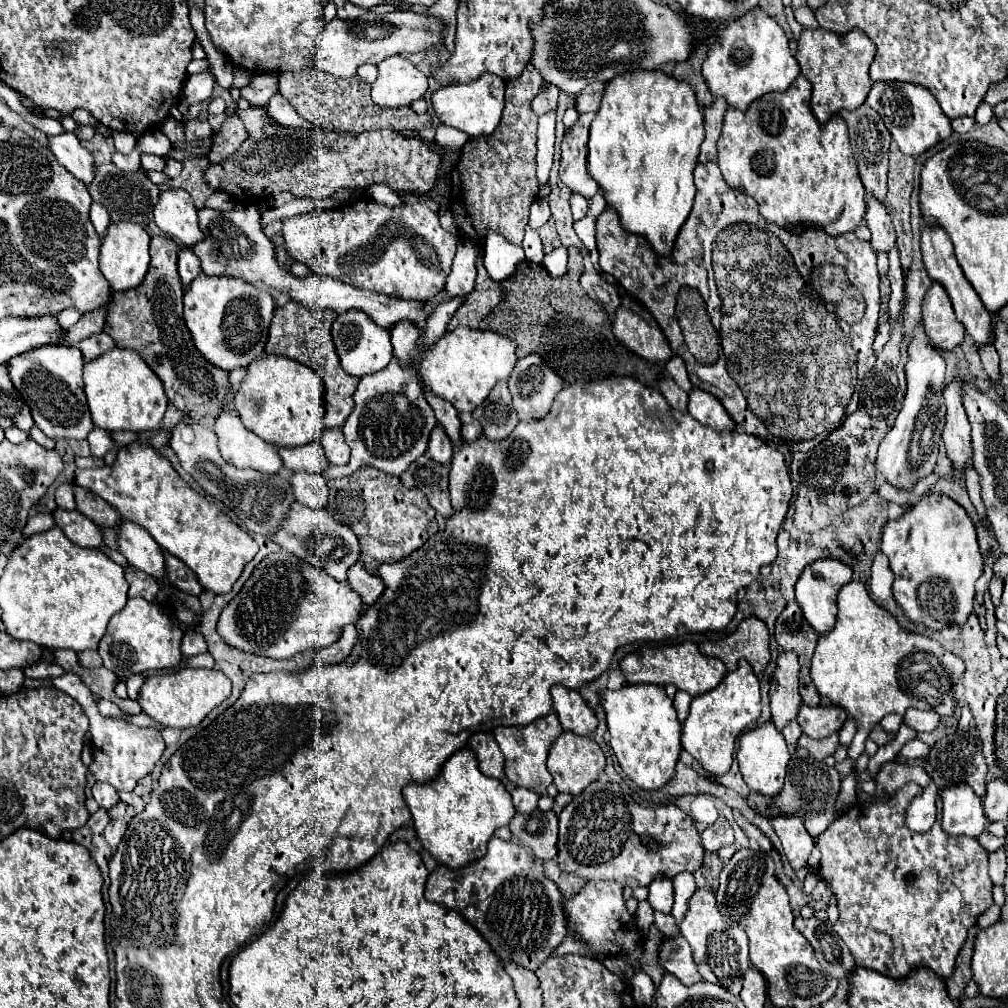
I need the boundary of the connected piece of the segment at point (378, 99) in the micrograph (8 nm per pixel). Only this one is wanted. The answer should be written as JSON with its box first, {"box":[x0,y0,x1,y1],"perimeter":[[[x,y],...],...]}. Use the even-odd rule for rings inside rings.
{"box":[372,56,428,108],"perimeter":[[[402,56],[378,64],[378,78],[372,84],[372,100],[382,108],[410,106],[428,90],[426,76]]]}

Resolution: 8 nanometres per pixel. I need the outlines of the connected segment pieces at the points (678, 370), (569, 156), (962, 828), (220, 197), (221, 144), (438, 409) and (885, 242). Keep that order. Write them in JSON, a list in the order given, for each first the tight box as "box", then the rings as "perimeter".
[{"box":[666,356,694,392],"perimeter":[[[674,356],[672,360],[668,360],[668,362],[666,362],[666,370],[668,370],[668,374],[674,378],[674,382],[676,382],[684,392],[692,392],[694,384],[690,382],[690,378],[688,378],[688,374],[686,374],[686,368],[684,368],[684,362],[682,362],[680,356]]]},{"box":[560,112,598,198],"perimeter":[[[596,112],[580,114],[576,126],[568,128],[562,142],[562,158],[560,158],[560,180],[574,194],[582,194],[584,198],[592,198],[598,188],[586,172],[586,144],[588,144],[588,128],[596,118]]]},{"box":[940,786,986,838],"perimeter":[[[954,786],[940,792],[942,798],[942,830],[950,836],[978,838],[984,832],[986,818],[982,798],[970,786]]]},{"box":[206,192,234,210],"perimeter":[[[214,192],[208,200],[206,200],[206,206],[208,208],[218,208],[218,210],[232,210],[234,208],[234,202],[228,194],[224,192]]]},{"box":[210,116,248,164],"perimeter":[[[228,116],[226,122],[214,132],[212,136],[212,148],[210,148],[210,164],[218,164],[228,160],[236,150],[240,148],[242,142],[248,140],[248,130],[240,116]]]},{"box":[424,388,462,446],"perimeter":[[[428,388],[424,390],[424,398],[426,398],[428,404],[432,406],[438,424],[444,426],[444,430],[446,430],[448,438],[452,440],[452,444],[458,446],[458,444],[462,442],[462,438],[460,438],[460,420],[458,420],[458,412],[456,412],[456,408],[454,408],[450,402],[442,400],[440,396],[436,396],[434,392],[430,392]]]},{"box":[864,198,896,252],"perimeter":[[[868,198],[868,210],[866,210],[864,220],[872,232],[870,244],[874,252],[890,252],[896,246],[896,232],[894,232],[886,206],[876,202],[874,198]]]}]

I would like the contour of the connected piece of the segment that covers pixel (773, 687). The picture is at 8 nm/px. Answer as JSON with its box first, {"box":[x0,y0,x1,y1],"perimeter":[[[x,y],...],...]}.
{"box":[770,652,802,730],"perimeter":[[[782,652],[776,662],[774,676],[770,680],[770,706],[772,706],[772,722],[778,730],[782,730],[790,720],[796,718],[802,698],[798,692],[798,656],[796,652]]]}

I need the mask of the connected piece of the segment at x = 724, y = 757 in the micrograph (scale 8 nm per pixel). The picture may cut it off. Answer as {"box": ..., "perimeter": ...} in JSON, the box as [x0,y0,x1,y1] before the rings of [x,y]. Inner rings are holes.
{"box":[682,660,760,776],"perimeter":[[[740,660],[734,672],[728,672],[724,680],[710,692],[696,696],[690,704],[690,714],[682,724],[682,746],[692,754],[706,772],[722,776],[732,766],[732,752],[736,738],[760,716],[760,692],[758,678],[754,676],[748,662]]]}

